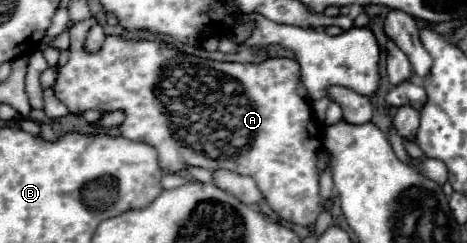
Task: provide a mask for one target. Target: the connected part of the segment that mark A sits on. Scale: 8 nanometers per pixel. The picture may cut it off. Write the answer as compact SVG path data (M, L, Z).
M92 18L72 24L72 28L70 28L70 58L60 68L60 72L56 76L56 82L54 82L54 92L56 92L56 96L60 96L60 102L64 102L68 112L84 114L86 110L104 110L104 112L124 110L126 112L126 120L120 126L120 134L130 138L130 140L146 140L146 144L152 144L158 150L158 154L160 154L160 164L162 164L164 170L178 172L178 170L184 170L184 166L192 164L192 166L200 166L200 168L206 168L206 170L226 168L226 170L250 176L250 178L254 178L254 182L256 182L258 190L262 192L262 196L266 198L268 206L280 218L284 218L288 222L294 222L294 224L300 224L300 226L310 226L310 224L316 222L316 218L318 218L318 214L322 210L320 208L322 198L320 198L320 188L318 188L318 174L320 172L316 168L316 158L318 158L318 152L322 148L322 136L320 136L320 124L316 124L316 116L314 116L312 104L306 102L296 92L298 82L300 82L300 64L296 60L292 60L292 58L270 58L270 60L264 60L260 64L210 62L210 60L204 60L204 58L198 58L198 56L180 54L180 52L176 52L174 48L170 48L170 46L166 46L162 42L154 42L154 40L136 42L136 40L124 40L124 38L118 38L118 36L106 36L106 42L104 42L102 50L96 52L96 54L90 54L90 52L84 50L84 38L86 38L88 30L94 24L96 24L96 20L92 20Z

